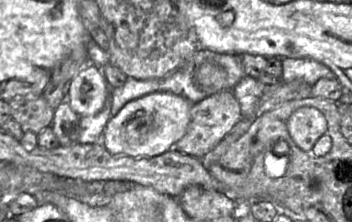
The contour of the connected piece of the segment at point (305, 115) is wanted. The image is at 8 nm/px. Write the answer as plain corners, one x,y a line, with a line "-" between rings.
302,107
291,115
287,127
294,143
300,149
309,151
326,133
327,121
317,109

